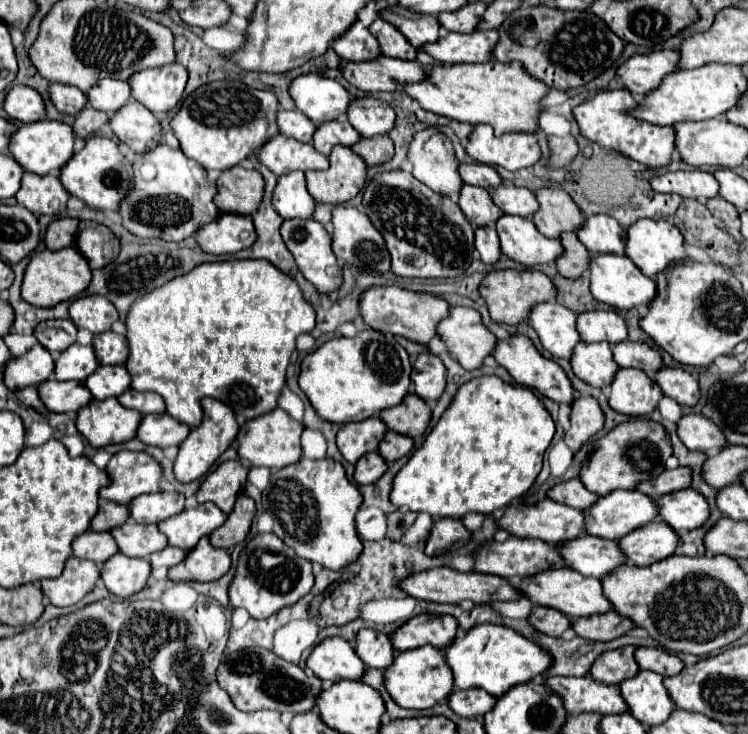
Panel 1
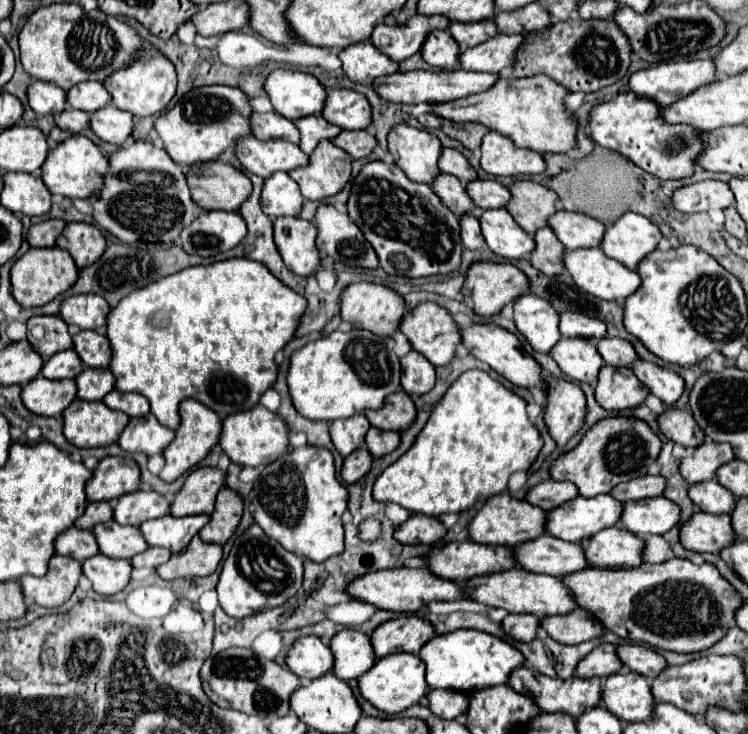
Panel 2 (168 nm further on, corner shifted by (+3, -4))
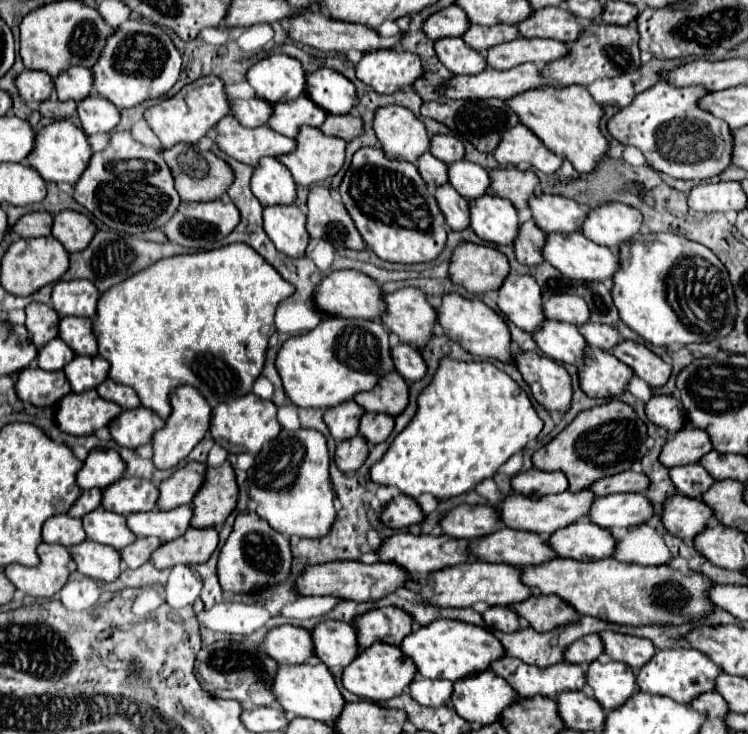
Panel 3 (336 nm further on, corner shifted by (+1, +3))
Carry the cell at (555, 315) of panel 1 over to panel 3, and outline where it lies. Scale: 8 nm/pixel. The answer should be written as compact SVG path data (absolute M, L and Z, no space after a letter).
M508 276L498 290L498 308L520 330L534 334L542 330L546 316L542 310L542 292L532 276Z

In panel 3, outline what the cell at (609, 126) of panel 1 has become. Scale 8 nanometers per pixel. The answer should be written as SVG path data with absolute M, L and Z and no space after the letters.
M658 82L656 86L640 92L628 106L618 108L618 112L608 120L608 132L620 144L632 144L640 148L646 162L672 178L684 180L706 180L720 174L726 166L730 166L730 148L732 136L728 128L728 158L726 158L726 124L704 112L696 106L698 98L702 98L706 88L674 88L670 84Z

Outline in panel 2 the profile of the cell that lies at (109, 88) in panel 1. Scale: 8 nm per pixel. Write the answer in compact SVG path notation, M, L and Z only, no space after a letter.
M96 81L78 83L76 87L66 91L66 103L72 105L74 109L80 109L92 115L94 111L110 103L110 93L104 89L102 83L96 83Z

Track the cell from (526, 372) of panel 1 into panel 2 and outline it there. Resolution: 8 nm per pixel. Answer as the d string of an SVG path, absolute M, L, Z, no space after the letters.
M474 323L470 327L460 329L462 335L462 345L468 347L468 351L488 363L498 375L506 377L508 381L512 381L518 387L540 387L544 389L544 377L540 373L540 365L520 347L520 341L516 335L512 335L510 331L494 325L494 323Z

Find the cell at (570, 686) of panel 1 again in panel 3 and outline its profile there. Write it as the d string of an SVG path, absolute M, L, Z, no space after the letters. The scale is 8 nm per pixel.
M506 656L496 660L490 670L502 676L510 686L514 686L520 698L530 698L536 694L556 698L560 692L582 690L586 686L584 668L570 662L554 664L550 668L538 668L518 658Z

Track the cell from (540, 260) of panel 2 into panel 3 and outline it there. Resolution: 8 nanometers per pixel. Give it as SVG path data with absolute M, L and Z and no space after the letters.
M528 220L520 226L518 240L514 242L516 258L520 264L526 266L538 266L544 262L542 248L546 244L546 234L536 226L534 220Z

